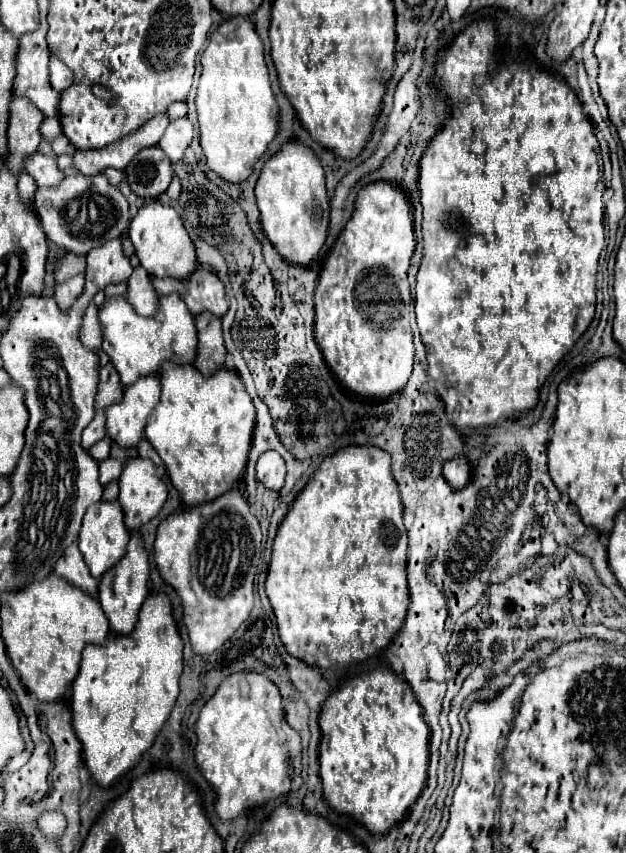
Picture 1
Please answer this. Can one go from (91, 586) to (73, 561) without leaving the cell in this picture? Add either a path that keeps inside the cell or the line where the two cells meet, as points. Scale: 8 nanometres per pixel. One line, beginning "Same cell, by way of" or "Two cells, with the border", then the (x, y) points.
Same cell, by way of (78, 579)

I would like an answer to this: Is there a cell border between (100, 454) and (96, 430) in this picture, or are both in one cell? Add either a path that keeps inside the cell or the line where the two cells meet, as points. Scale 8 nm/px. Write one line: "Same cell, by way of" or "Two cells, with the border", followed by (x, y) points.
Two cells, with the border (88, 451), (88, 449), (91, 446), (94, 446), (97, 442), (99, 442), (99, 440), (102, 440), (107, 436)

